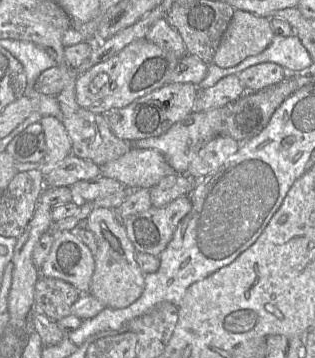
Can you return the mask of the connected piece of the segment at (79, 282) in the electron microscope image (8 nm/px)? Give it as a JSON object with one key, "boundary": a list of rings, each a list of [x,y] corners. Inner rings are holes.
{"boundary":[[[62,231],[55,234],[50,253],[38,269],[41,276],[64,280],[85,294],[89,293],[95,257],[71,231]]]}

